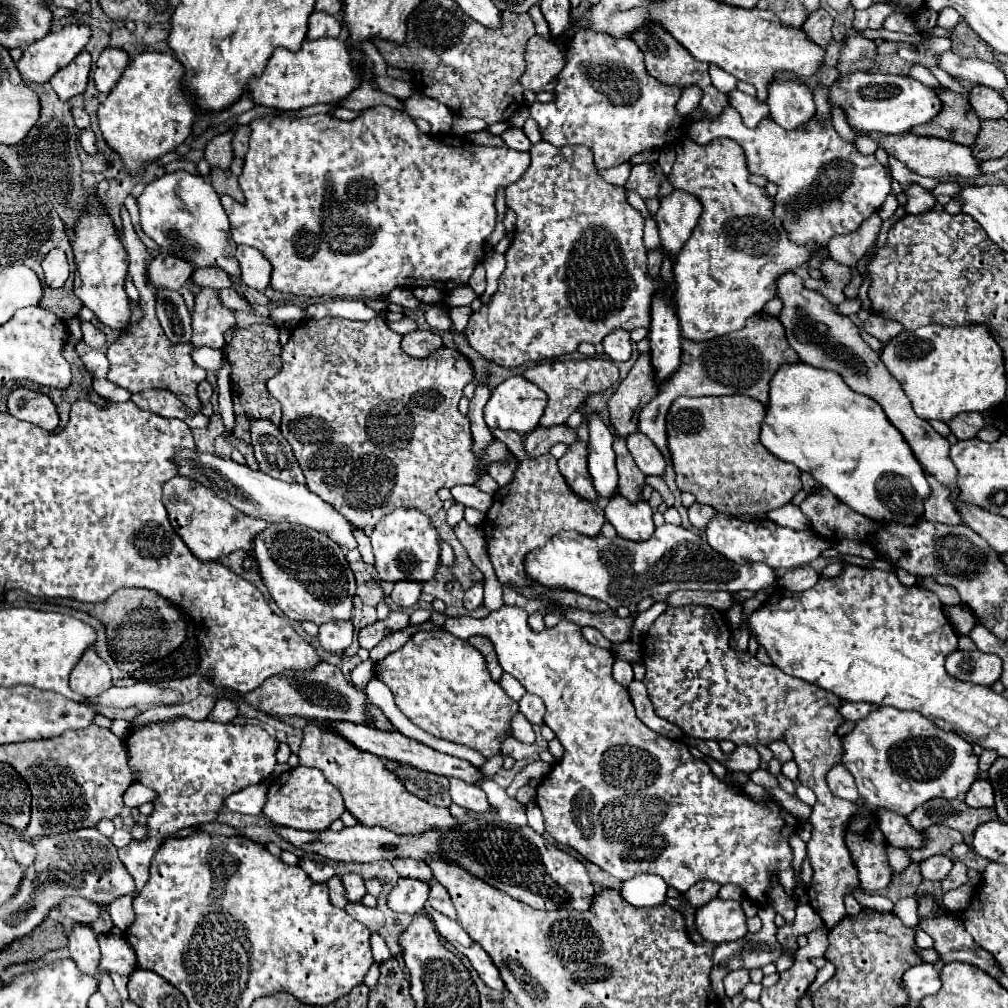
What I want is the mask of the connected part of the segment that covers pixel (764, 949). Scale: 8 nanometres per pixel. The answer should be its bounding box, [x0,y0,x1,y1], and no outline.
[710,905,782,999]

